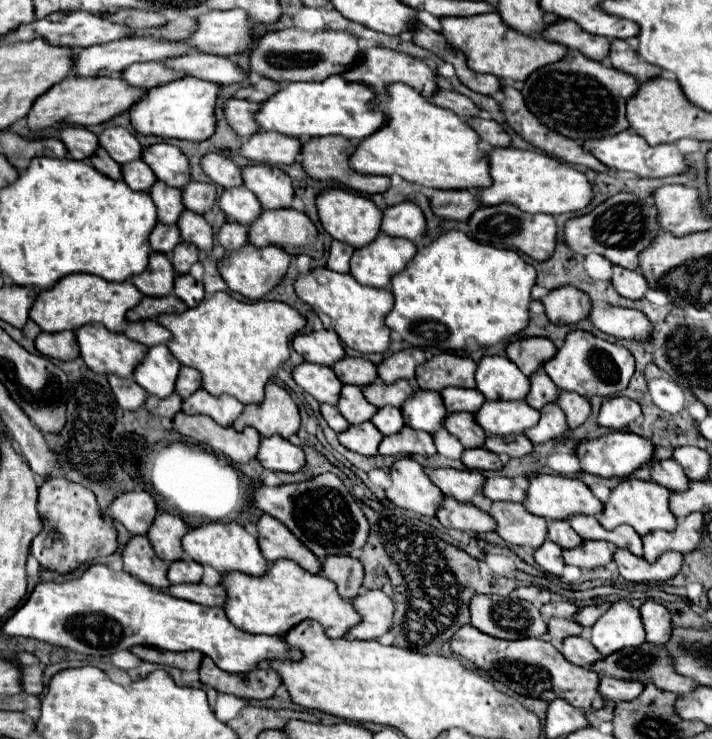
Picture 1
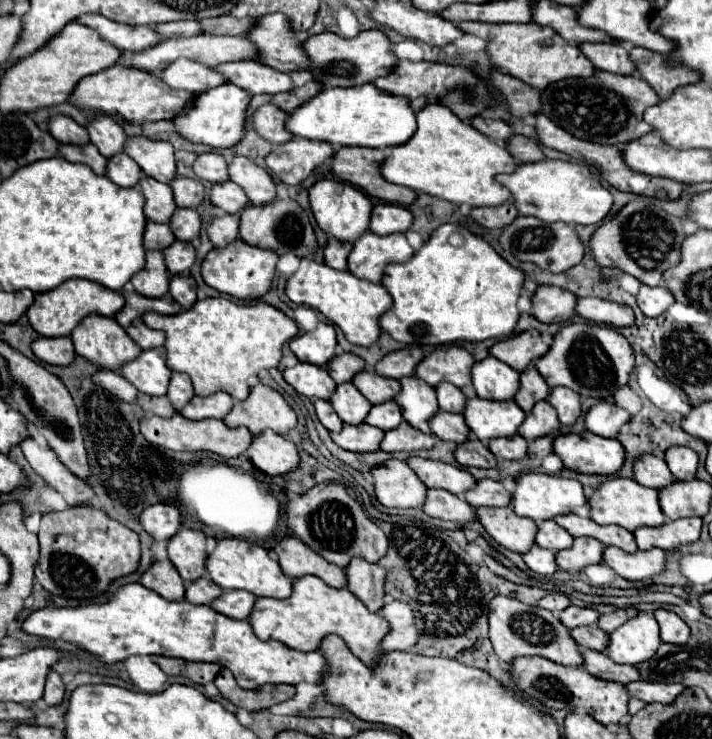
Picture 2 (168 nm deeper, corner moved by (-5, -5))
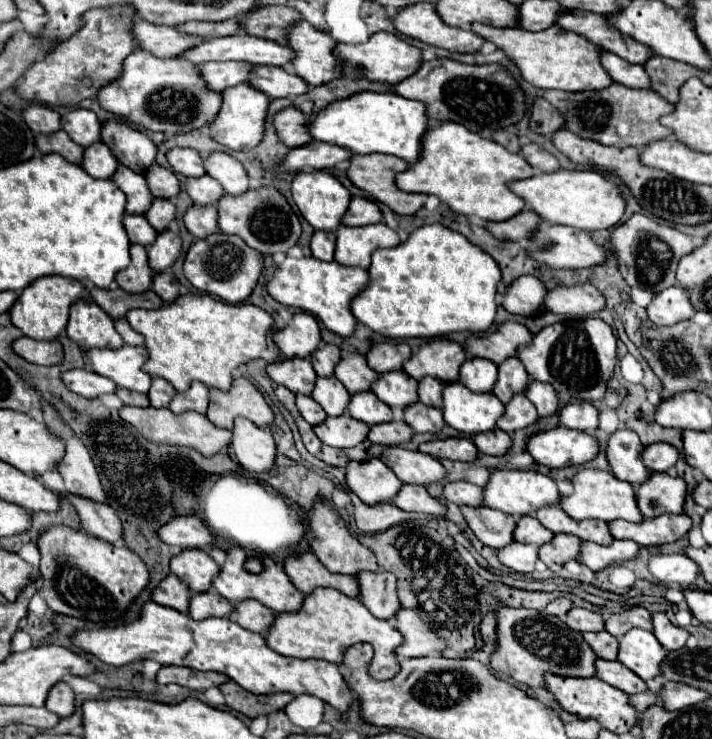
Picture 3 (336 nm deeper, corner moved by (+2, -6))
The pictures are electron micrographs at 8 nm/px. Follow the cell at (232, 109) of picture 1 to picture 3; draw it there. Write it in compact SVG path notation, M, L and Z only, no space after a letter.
M292 106L286 108L286 110L276 112L276 116L274 116L274 128L276 128L278 138L288 148L302 146L302 144L306 144L306 142L312 140L306 134L306 130L302 130L302 122L306 122L306 118L308 116L302 116L302 112L300 110L294 110Z

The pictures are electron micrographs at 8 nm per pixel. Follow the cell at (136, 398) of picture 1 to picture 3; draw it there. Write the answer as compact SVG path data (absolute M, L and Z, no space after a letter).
M68 370L64 372L64 384L86 398L98 398L100 394L112 394L116 392L116 384L110 382L108 378L92 372L92 370Z

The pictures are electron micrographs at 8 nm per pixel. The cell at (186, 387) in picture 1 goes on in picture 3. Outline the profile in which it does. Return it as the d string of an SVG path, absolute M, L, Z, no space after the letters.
M152 378L152 388L148 392L150 406L166 408L172 402L174 394L176 394L176 390L174 390L174 386L170 386L170 382L166 382L164 378Z

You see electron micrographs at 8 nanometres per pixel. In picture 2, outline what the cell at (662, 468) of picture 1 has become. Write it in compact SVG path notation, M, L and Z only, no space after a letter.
M653 455L639 457L637 463L633 463L633 473L635 473L635 481L639 481L641 485L651 487L651 489L663 489L675 481L671 477L671 471L669 471L665 459L653 457Z

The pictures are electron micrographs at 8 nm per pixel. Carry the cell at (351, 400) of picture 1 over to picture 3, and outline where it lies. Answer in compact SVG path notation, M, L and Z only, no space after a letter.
M330 376L330 378L316 380L312 398L324 408L324 412L328 416L342 416L348 410L352 394L344 390L342 382L338 382L334 376Z

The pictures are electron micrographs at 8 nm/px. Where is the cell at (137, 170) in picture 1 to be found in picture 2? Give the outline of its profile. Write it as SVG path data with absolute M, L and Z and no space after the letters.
M119 153L117 157L109 157L105 177L109 181L117 183L119 187L133 187L133 185L137 185L139 177L141 177L141 169L129 155Z

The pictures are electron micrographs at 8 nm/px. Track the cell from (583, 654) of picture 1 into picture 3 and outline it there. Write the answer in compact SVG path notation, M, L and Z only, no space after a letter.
M596 660L596 676L604 680L606 684L624 690L626 694L636 694L636 692L646 692L648 686L642 678L638 678L632 670L622 666L616 660Z

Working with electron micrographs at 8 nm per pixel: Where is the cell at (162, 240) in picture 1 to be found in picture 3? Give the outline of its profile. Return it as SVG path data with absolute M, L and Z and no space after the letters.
M128 214L128 218L124 220L124 226L126 226L128 238L130 238L132 244L150 246L150 244L158 238L158 232L150 226L150 222L148 222L144 216Z

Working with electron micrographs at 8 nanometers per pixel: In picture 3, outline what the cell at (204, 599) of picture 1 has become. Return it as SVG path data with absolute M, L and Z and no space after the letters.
M240 600L234 604L234 610L228 614L228 620L240 624L246 630L264 634L272 624L274 612L260 604L258 600Z

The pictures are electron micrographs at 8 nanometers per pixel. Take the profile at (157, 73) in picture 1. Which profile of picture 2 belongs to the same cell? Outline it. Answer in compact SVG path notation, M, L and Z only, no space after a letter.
M177 59L165 71L161 71L159 77L173 89L187 89L193 93L203 93L225 83L225 77L215 73L213 67L189 59Z

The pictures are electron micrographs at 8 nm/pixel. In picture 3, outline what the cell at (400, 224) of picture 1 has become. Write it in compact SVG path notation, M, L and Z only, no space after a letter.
M352 196L350 210L346 212L346 218L342 220L346 226L368 226L382 222L384 214L380 212L378 204L364 198L364 196Z

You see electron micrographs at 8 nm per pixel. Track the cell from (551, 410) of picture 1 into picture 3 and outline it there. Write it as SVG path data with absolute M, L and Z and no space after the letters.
M516 394L508 404L506 404L506 414L498 420L498 428L512 434L516 430L522 430L538 420L538 412L534 404L524 396Z

